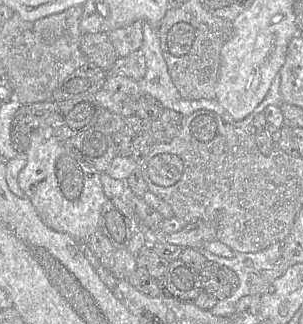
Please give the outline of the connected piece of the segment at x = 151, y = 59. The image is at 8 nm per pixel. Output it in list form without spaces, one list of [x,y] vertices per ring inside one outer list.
[[[144,22],[143,23],[143,41],[141,45],[141,50],[143,52],[146,64],[146,73],[145,76],[138,81],[138,85],[141,91],[141,94],[150,94],[154,98],[156,98],[163,108],[172,109],[179,112],[184,117],[198,111],[198,110],[207,110],[213,111],[218,114],[225,122],[243,129],[248,129],[250,124],[252,123],[253,119],[256,115],[261,112],[264,112],[265,108],[269,105],[278,105],[282,103],[282,97],[280,93],[280,82],[281,78],[279,73],[273,78],[270,89],[266,94],[263,101],[243,120],[236,121],[231,117],[231,115],[220,105],[218,100],[212,99],[200,99],[200,100],[186,100],[182,98],[180,93],[178,92],[177,88],[173,84],[170,74],[168,72],[167,64],[163,58],[161,47],[160,47],[160,39],[157,33],[156,26],[151,25],[150,23]]]

